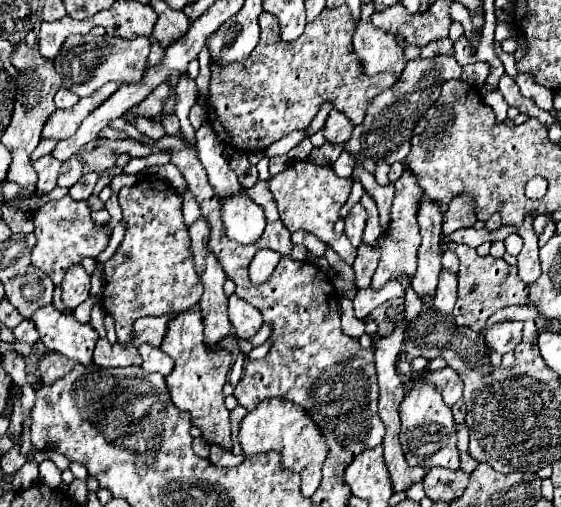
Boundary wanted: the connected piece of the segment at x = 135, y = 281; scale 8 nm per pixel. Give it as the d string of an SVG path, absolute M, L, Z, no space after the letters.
M143 176L139 184L125 186L119 190L119 202L123 210L123 224L127 226L125 238L117 252L105 262L105 290L103 306L115 318L117 340L125 344L131 338L131 324L141 316L161 316L179 314L199 302L203 294L203 284L193 268L193 254L189 246L189 232L181 216L181 200L171 186L153 176Z

